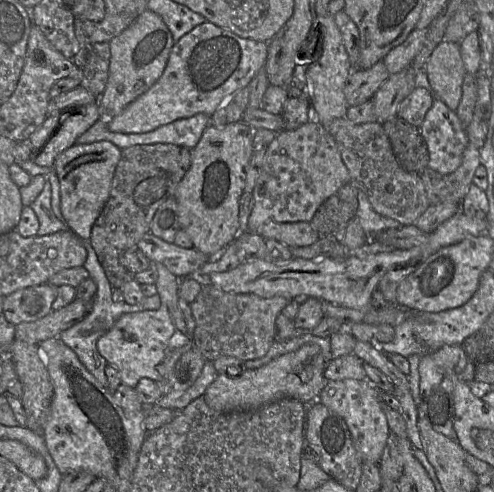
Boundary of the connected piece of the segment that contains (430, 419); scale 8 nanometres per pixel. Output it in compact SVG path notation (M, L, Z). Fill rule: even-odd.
M445 345L433 353L421 356L419 362L420 398L424 418L438 433L457 441L454 430L455 408L453 401L453 374L459 375L468 362L468 357L460 345Z

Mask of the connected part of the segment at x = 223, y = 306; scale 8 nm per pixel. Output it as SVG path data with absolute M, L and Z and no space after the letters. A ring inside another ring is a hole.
M204 285L190 304L195 322L193 333L196 347L206 361L232 356L241 361L254 360L267 354L275 341L275 320L289 300L284 297L261 298L254 294L233 294Z

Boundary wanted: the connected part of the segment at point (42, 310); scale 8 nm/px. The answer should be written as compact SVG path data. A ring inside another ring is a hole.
M48 283L18 289L4 297L2 315L13 325L34 322L52 311L57 287Z

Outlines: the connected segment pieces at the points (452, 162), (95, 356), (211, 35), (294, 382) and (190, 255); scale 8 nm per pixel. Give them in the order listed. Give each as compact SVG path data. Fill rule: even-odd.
M434 96L419 130L428 148L429 168L444 175L453 173L469 144L456 111Z
M82 240L87 251L87 258L83 267L88 271L89 277L93 279L97 285L96 293L92 299L92 307L87 316L72 327L62 331L58 338L68 346L78 357L85 368L96 378L96 380L108 389L108 381L105 375L106 360L97 351L97 340L112 328L114 323L123 314L142 312L146 310L158 310L161 306L161 300L158 294L151 297L145 297L139 304L130 305L125 301L114 303L112 301L112 286L105 276L104 270L100 265L94 249L89 241Z
M205 21L174 43L159 79L120 114L108 119L108 129L111 132L124 134L146 133L175 120L189 118L198 113L211 116L235 92L248 86L256 73L264 68L267 54L268 43L242 38L227 29Z
M305 344L294 352L285 353L256 369L247 369L237 377L218 374L208 386L203 397L214 411L230 413L253 410L283 397L306 402L318 401L326 381L325 360L316 344Z
M151 232L140 239L136 248L151 263L163 264L180 279L198 274L200 269L211 260L209 256L194 248L181 248L174 243L168 243L160 239Z

